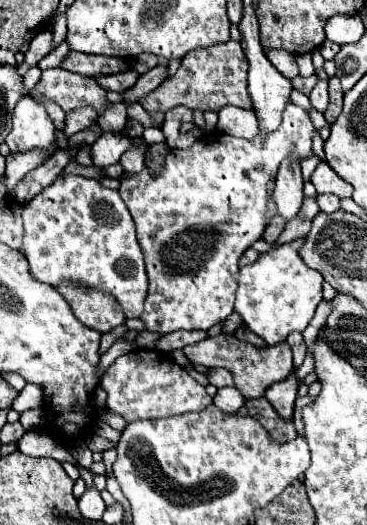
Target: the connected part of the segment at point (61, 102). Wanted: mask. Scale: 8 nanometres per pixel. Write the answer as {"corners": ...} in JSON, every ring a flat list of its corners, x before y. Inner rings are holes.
{"corners":[[59,67,43,71,41,79,33,87,35,95,41,95,45,99,55,101,65,113,91,105,97,115,101,115,107,109,107,91,99,87,99,83,91,77,75,75,69,71,63,71]]}

